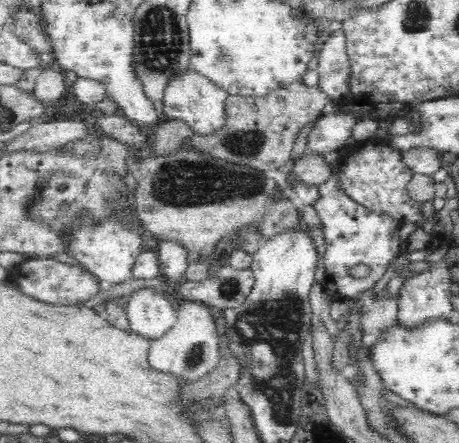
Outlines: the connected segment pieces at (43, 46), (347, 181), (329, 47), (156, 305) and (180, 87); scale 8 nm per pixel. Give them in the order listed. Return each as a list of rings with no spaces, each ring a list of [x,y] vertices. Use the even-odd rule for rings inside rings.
[[[16,8],[12,14],[12,31],[18,39],[30,45],[34,52],[39,55],[45,52],[52,52],[52,45],[46,38],[45,32],[42,31],[40,17],[28,10],[28,8]]]
[[[375,136],[342,149],[340,158],[330,165],[330,172],[338,177],[338,187],[366,210],[378,215],[390,215],[394,221],[414,224],[417,228],[424,224],[426,219],[420,212],[420,202],[410,198],[407,189],[414,172],[402,162],[402,150],[396,150],[388,139]]]
[[[342,29],[333,32],[317,52],[320,80],[318,86],[330,100],[341,101],[350,90],[352,68]]]
[[[142,288],[125,297],[121,304],[129,320],[130,332],[150,341],[166,334],[176,320],[176,302],[164,290]]]
[[[191,66],[181,74],[175,75],[164,88],[162,96],[162,113],[164,119],[184,120],[195,134],[212,134],[222,126],[224,117],[224,102],[229,94],[218,88],[214,82],[194,71]]]

